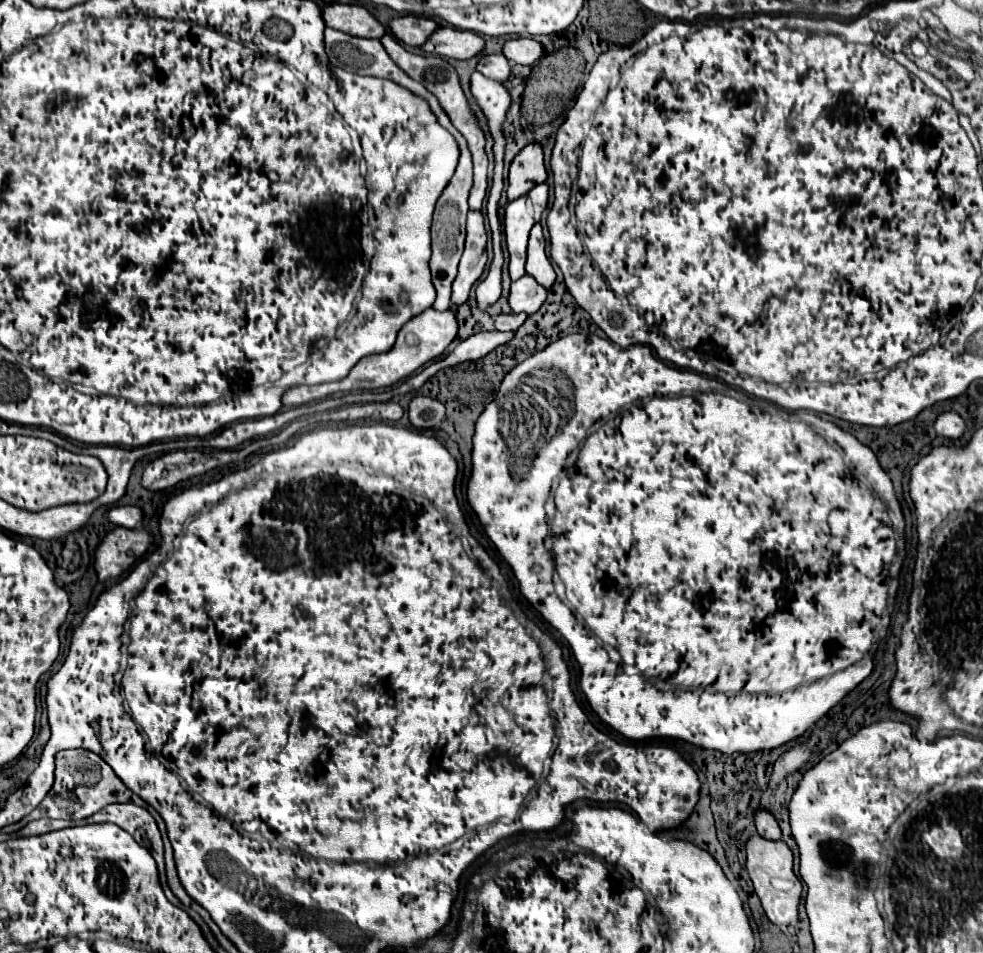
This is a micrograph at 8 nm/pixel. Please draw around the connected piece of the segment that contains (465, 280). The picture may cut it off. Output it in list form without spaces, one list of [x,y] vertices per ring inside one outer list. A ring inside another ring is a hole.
[[[468,212],[466,248],[458,266],[458,276],[452,284],[452,306],[468,300],[472,284],[482,276],[486,266],[486,230],[482,212]]]

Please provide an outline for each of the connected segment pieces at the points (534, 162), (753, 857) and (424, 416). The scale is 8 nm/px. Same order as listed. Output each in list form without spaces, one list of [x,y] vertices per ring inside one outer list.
[[[528,144],[516,154],[508,172],[508,202],[528,194],[536,184],[546,182],[548,174],[544,168],[544,156],[540,144]]]
[[[758,834],[746,840],[746,870],[754,884],[754,890],[762,902],[762,908],[770,922],[776,926],[794,926],[798,922],[798,902],[802,894],[802,882],[792,872],[792,850],[784,840],[770,842]]]
[[[414,396],[410,402],[410,408],[408,408],[412,426],[420,428],[420,430],[440,426],[444,412],[446,412],[444,404],[440,404],[434,398],[428,398],[428,396]]]

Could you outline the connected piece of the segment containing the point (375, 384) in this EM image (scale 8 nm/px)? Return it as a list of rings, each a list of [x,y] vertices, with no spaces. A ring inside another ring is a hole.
[[[434,308],[424,310],[422,314],[414,316],[408,324],[404,324],[404,328],[398,332],[396,344],[392,346],[390,352],[384,354],[374,354],[374,356],[366,356],[362,358],[346,378],[336,380],[336,382],[328,382],[328,384],[318,384],[318,386],[294,386],[288,390],[288,394],[284,394],[282,398],[282,406],[284,408],[292,408],[292,406],[300,406],[300,404],[308,404],[314,400],[322,400],[330,394],[336,392],[354,392],[354,390],[374,390],[374,388],[384,388],[384,386],[392,386],[404,378],[408,378],[412,372],[416,372],[418,368],[422,368],[426,362],[438,358],[446,346],[456,338],[458,334],[458,322],[452,310],[446,312],[436,312]]]

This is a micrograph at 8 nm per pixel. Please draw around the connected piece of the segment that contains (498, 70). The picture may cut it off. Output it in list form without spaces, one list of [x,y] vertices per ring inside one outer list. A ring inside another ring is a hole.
[[[488,54],[482,56],[476,70],[496,82],[504,82],[510,78],[510,62],[502,54]]]

